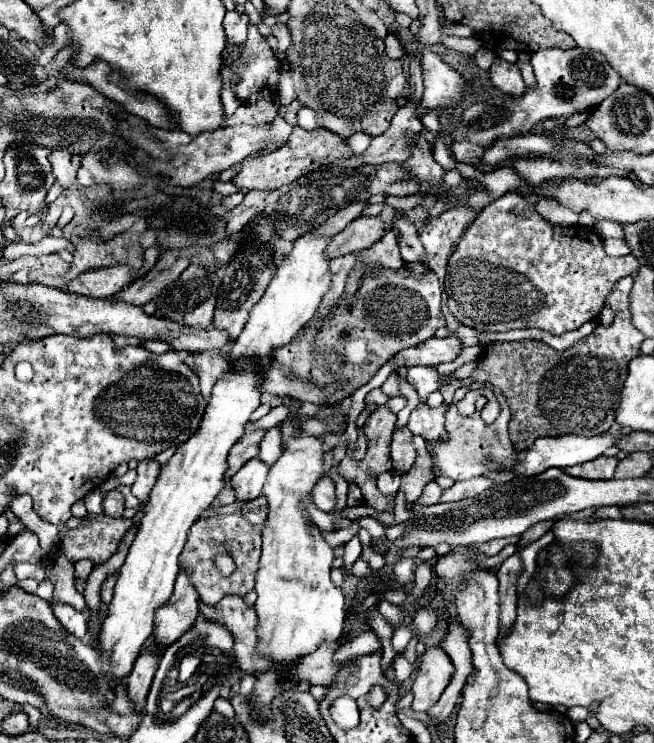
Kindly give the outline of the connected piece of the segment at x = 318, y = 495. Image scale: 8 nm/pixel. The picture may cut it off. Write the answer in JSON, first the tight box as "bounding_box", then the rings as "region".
{"bounding_box":[312,477,336,513],"region":[[[322,477],[318,483],[316,483],[316,489],[312,489],[312,501],[314,505],[320,509],[320,511],[326,511],[330,513],[334,509],[334,503],[336,503],[336,495],[334,495],[334,483],[330,477]]]}

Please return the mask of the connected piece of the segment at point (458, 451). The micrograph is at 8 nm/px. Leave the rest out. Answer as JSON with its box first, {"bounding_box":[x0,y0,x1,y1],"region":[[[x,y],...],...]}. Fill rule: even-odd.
{"bounding_box":[432,383,516,481],"region":[[[472,383],[468,387],[460,387],[456,393],[454,393],[454,399],[450,403],[450,409],[445,415],[445,427],[449,431],[450,437],[444,443],[434,443],[434,453],[432,453],[432,463],[434,463],[434,473],[440,473],[440,475],[446,475],[454,481],[460,481],[460,479],[472,479],[472,477],[478,477],[486,471],[498,471],[500,467],[512,467],[516,463],[516,451],[512,449],[512,443],[510,443],[510,437],[508,437],[508,421],[510,421],[510,409],[506,405],[506,399],[502,397],[502,393],[494,387],[494,385],[488,385],[488,383]],[[468,391],[482,391],[478,397],[476,397],[476,413],[470,415],[470,417],[462,417],[456,409],[456,403],[468,393]],[[486,391],[492,391],[494,397],[498,399],[500,403],[500,415],[494,419],[494,423],[486,425],[480,417],[480,411],[486,407],[488,403],[488,397],[486,397]]]}

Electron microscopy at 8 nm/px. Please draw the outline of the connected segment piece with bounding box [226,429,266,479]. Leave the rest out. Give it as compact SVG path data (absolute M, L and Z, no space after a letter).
M258 429L258 431L252 431L252 433L246 433L232 449L230 449L230 455L228 455L228 473L226 473L226 479L230 479L246 461L258 457L258 445L264 437L264 429Z

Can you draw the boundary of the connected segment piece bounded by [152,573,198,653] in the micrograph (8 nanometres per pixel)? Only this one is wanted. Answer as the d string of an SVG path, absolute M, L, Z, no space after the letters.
M180 573L176 579L176 587L168 603L164 603L154 617L154 633L156 645L160 645L160 653L178 641L196 621L198 617L198 593L192 589L186 573Z

